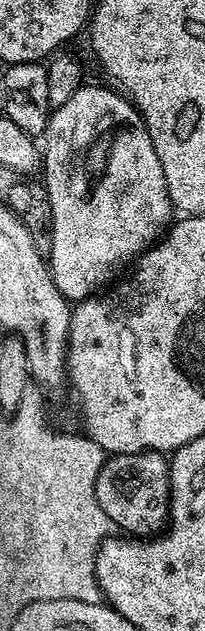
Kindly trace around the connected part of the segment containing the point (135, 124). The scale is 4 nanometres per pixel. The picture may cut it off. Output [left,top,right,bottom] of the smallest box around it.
[42,85,174,304]

